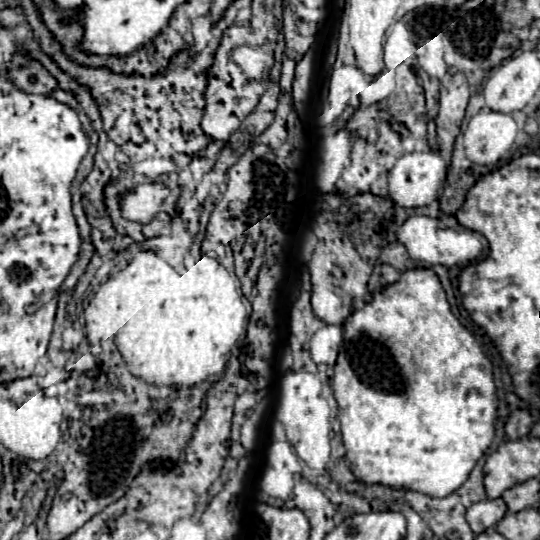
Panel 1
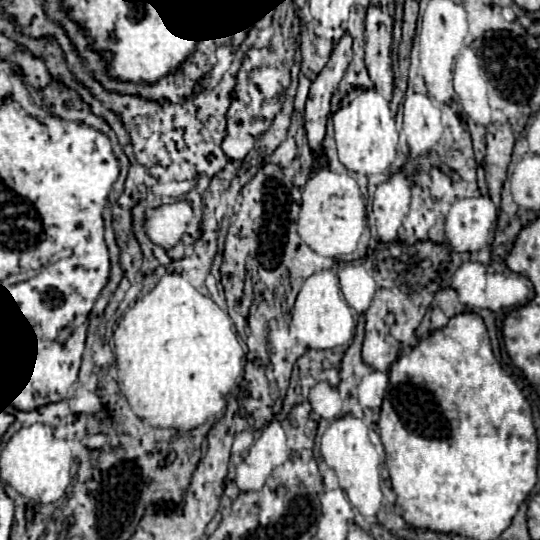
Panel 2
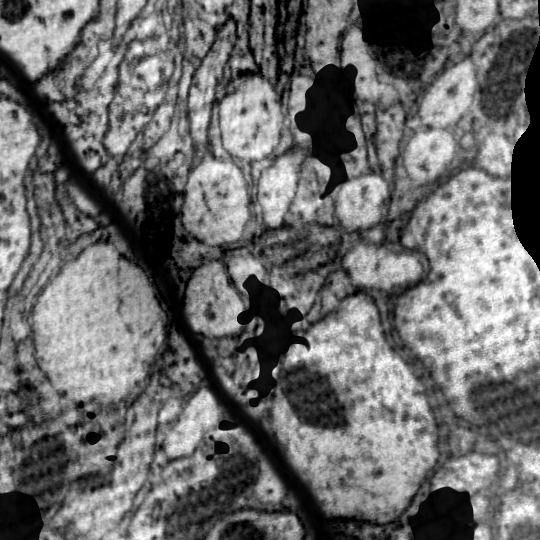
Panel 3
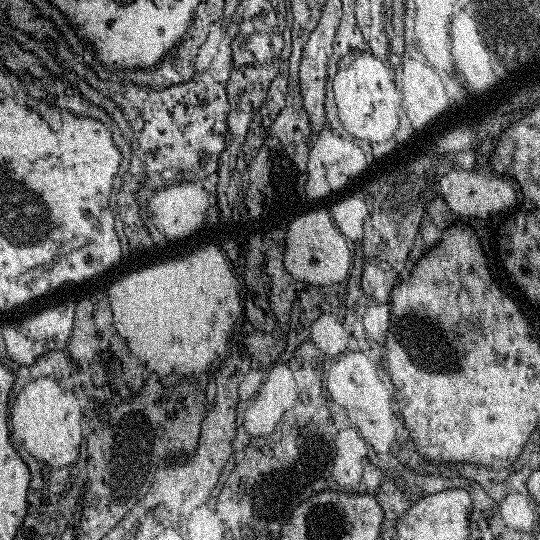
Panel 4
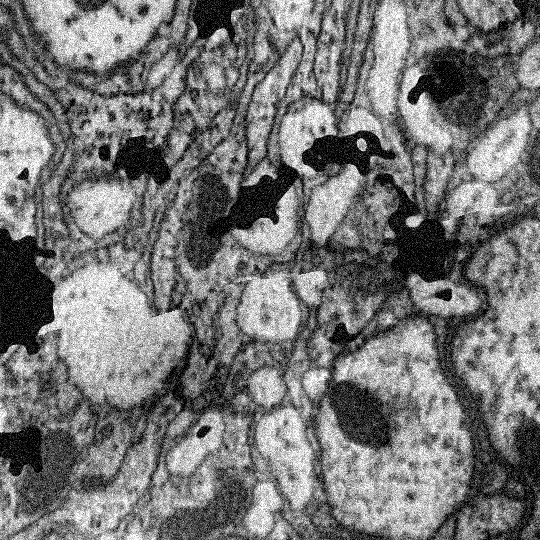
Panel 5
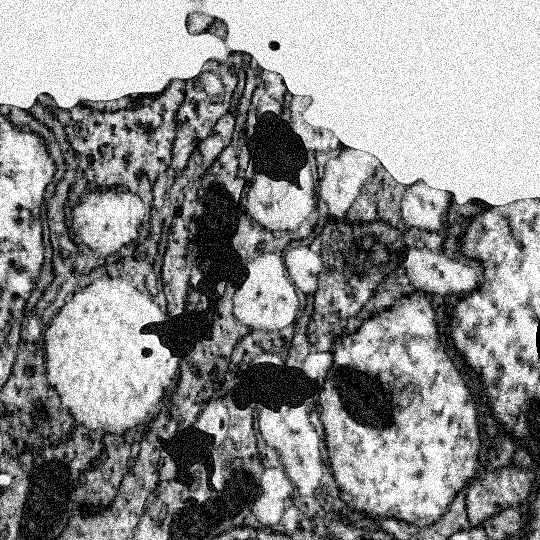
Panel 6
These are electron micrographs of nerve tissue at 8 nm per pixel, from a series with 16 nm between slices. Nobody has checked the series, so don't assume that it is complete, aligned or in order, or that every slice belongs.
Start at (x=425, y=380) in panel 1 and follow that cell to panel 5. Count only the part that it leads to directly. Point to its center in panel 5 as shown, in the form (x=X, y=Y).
(x=397, y=453)

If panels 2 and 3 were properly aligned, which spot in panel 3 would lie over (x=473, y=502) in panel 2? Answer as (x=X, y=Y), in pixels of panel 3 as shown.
(x=371, y=485)

